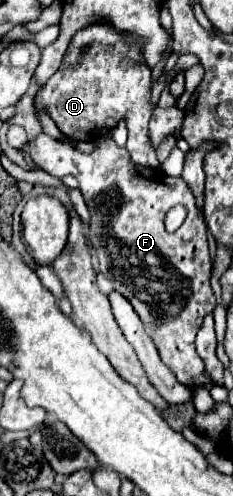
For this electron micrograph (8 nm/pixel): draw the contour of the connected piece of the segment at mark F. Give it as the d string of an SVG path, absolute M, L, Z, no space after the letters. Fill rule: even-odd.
M39 134L35 140L19 148L19 152L27 156L31 162L39 164L41 170L57 178L65 174L77 176L79 190L83 190L83 198L91 214L89 242L97 252L99 270L111 280L113 288L131 302L141 322L145 324L145 330L153 338L161 360L175 372L177 380L185 386L205 384L207 388L211 388L209 382L203 378L203 360L199 358L195 350L195 334L199 332L205 314L213 312L217 302L215 302L215 294L209 282L211 280L211 258L209 258L209 248L207 248L207 224L205 224L203 212L197 208L195 194L189 188L189 184L181 176L173 178L161 170L139 168L131 160L127 148L119 148L113 140L107 140L107 142L97 140L95 150L91 154L83 154L75 150L71 142L61 142L47 134ZM177 204L187 208L187 218L177 232L167 232L165 216Z

